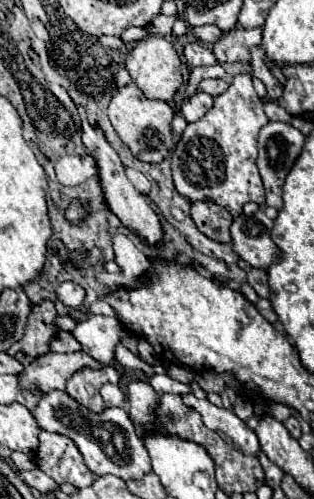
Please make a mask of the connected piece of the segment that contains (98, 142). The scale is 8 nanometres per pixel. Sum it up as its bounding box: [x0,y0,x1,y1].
[77,105,163,243]

